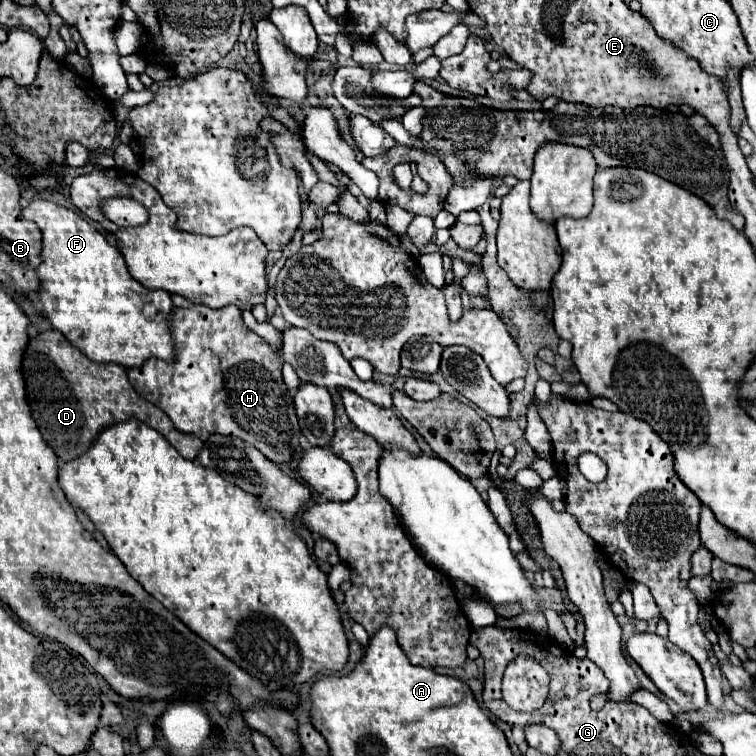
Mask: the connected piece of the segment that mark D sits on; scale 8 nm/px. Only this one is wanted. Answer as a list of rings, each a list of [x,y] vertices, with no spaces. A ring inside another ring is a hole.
[[[41,332],[29,342],[23,356],[23,376],[27,384],[27,398],[31,404],[33,420],[37,422],[45,442],[53,448],[59,460],[71,462],[79,458],[105,430],[117,422],[131,418],[151,426],[163,434],[169,444],[187,460],[195,460],[203,442],[195,436],[175,430],[169,416],[159,406],[141,398],[127,380],[127,370],[119,364],[97,364],[77,350],[61,332]]]

